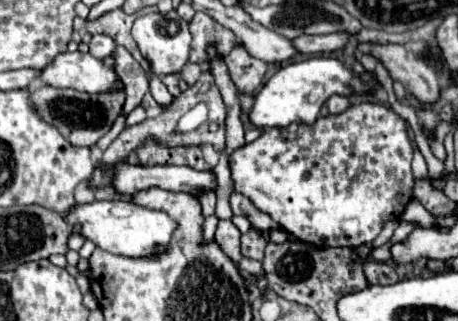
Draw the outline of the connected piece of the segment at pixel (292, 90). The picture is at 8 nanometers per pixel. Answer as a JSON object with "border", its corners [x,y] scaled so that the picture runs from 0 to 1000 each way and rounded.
{"border":[[[686,178],[659,196],[624,202],[598,240],[590,240],[590,252],[555,302],[555,333],[546,346],[546,383],[563,402],[629,396],[633,383],[681,389],[699,358],[699,333],[721,296],[738,290],[738,296],[764,302],[769,290],[812,290],[812,283],[817,271],[777,246],[769,221],[742,190],[712,184],[712,178]]]}

